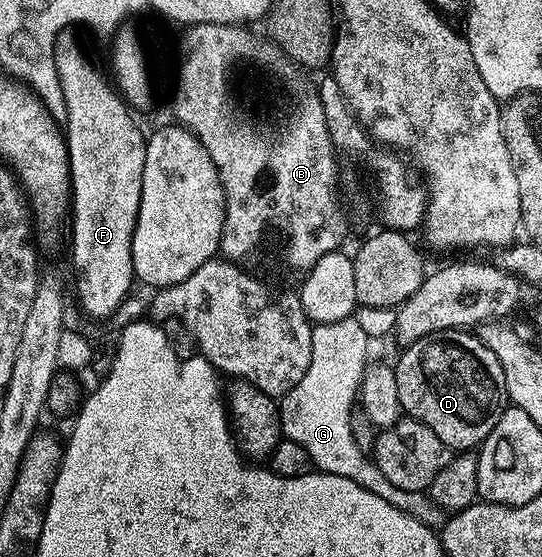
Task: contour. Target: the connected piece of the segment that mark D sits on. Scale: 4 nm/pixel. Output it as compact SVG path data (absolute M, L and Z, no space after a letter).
M458 328L431 332L404 347L400 353L401 359L395 362L394 376L402 411L431 428L431 432L435 432L435 436L439 436L450 451L469 452L480 447L491 428L499 424L499 416L507 405L503 368L494 352L480 342L476 333Z

